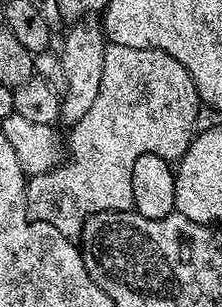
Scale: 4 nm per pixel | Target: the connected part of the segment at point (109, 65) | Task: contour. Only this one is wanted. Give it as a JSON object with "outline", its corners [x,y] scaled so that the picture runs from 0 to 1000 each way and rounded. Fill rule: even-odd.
{"outline":[[[495,140],[477,163],[468,225],[455,241],[455,277],[450,290],[437,293],[432,322],[401,345],[396,368],[365,384],[356,401],[324,407],[315,420],[311,489],[324,502],[320,515],[302,528],[293,521],[284,531],[252,537],[239,557],[212,557],[194,570],[158,570],[126,583],[117,632],[126,700],[144,713],[216,723],[225,733],[257,739],[275,762],[293,762],[320,779],[342,779],[369,765],[374,730],[410,700],[446,691],[586,687],[604,674],[595,658],[595,580],[599,537],[617,528],[617,515],[653,498],[689,498],[707,511],[743,515],[761,528],[802,524],[842,495],[851,472],[874,456],[892,420],[887,391],[901,355],[896,296],[869,267],[865,248],[833,228],[833,215],[797,202],[775,179],[743,176],[739,166],[707,163],[703,156],[545,150],[541,143]]]}

